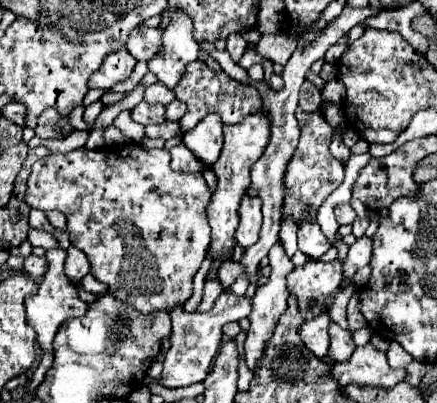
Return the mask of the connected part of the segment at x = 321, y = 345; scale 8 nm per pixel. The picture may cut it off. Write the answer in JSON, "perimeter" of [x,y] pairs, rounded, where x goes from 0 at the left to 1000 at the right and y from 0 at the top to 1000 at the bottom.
{"perimeter":[[[737,777],[709,797],[696,797],[682,811],[682,831],[686,831],[691,851],[728,891],[741,891],[751,881],[751,801],[755,801],[755,782]]]}

